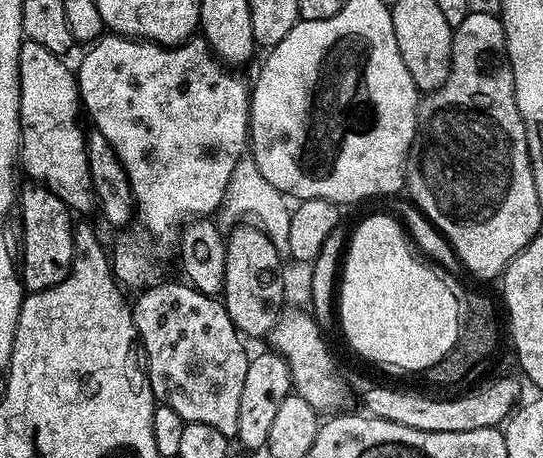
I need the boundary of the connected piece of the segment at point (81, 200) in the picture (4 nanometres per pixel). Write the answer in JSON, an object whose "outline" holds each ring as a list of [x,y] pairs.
{"outline":[[[23,41],[18,53],[18,80],[20,88],[20,166],[26,169],[26,178],[41,182],[71,211],[94,210],[96,199],[92,186],[92,176],[88,170],[88,152],[86,151],[86,130],[78,127],[78,114],[83,113],[82,99],[78,96],[78,80],[73,69],[65,66],[59,55],[40,48],[40,44]]]}

